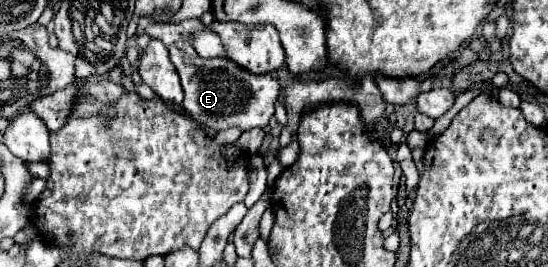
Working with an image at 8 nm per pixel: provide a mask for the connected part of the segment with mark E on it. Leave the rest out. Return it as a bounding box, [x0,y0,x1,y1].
[168,42,282,132]

